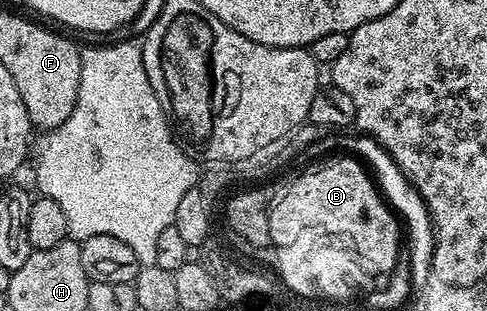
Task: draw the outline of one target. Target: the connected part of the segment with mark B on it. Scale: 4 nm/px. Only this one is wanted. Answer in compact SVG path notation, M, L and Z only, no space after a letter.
M350 158L335 159L316 171L297 176L288 185L287 192L283 191L271 204L269 237L278 243L291 243L291 235L303 227L303 207L307 207L307 223L323 223L323 227L331 227L331 231L339 231L339 235L352 235L360 255L371 259L390 276L399 259L400 220L385 202L368 168L358 158Z

